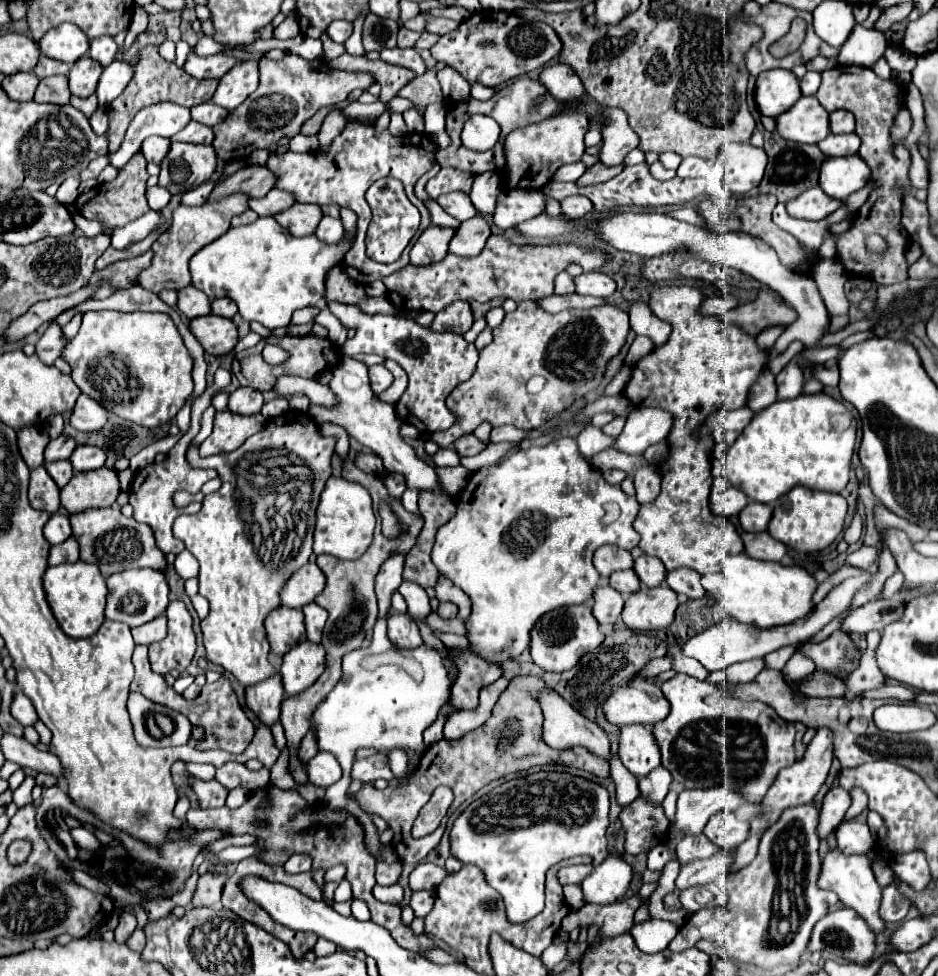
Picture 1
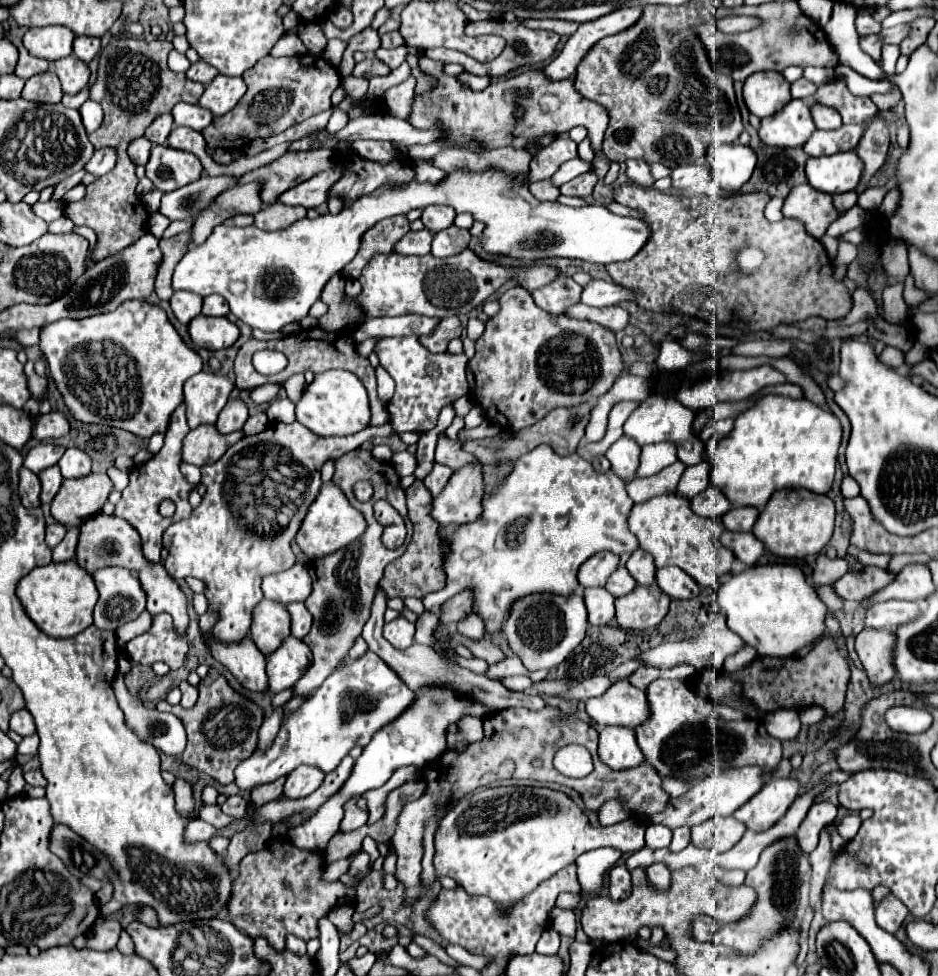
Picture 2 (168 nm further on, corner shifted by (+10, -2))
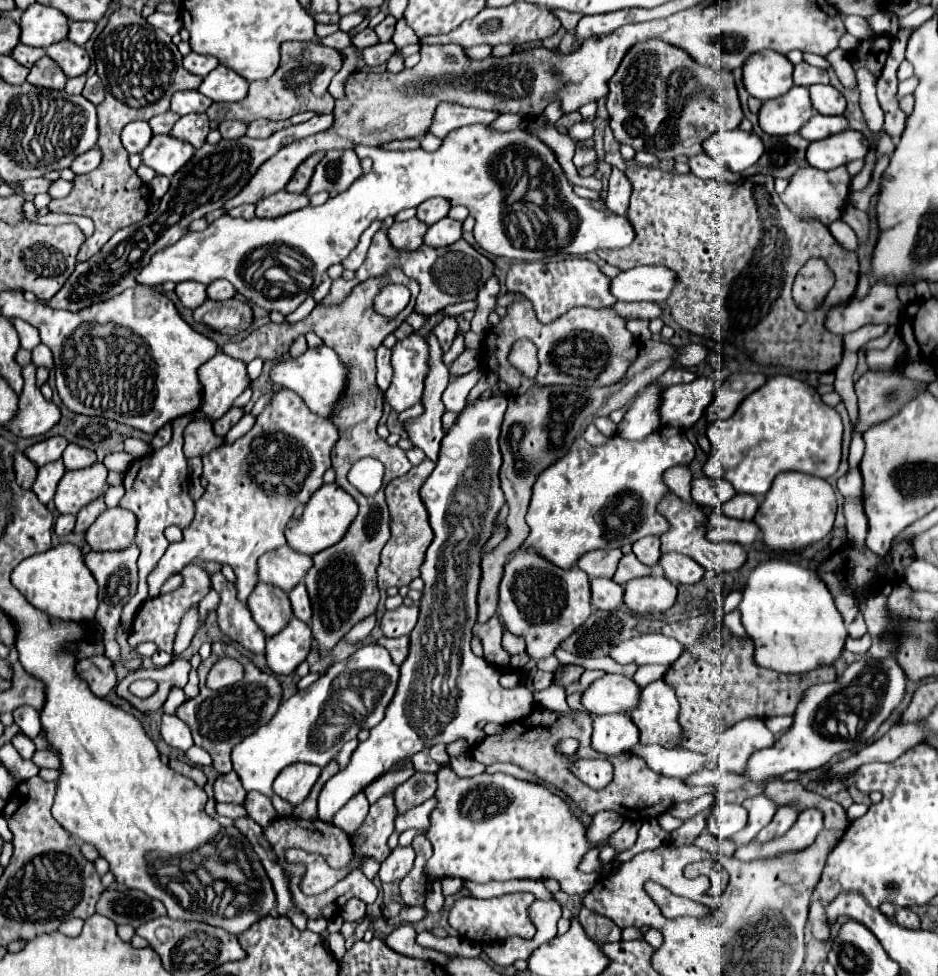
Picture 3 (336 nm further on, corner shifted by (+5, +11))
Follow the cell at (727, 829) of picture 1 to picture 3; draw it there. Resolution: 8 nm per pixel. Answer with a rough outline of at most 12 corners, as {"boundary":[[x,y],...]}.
{"boundary":[[717,802],[707,828],[717,838],[731,838],[747,826],[741,804]]}

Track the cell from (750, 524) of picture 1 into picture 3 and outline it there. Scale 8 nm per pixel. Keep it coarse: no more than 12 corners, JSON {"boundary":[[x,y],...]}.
{"boundary":[[735,494],[723,512],[739,520],[753,520],[759,500]]}

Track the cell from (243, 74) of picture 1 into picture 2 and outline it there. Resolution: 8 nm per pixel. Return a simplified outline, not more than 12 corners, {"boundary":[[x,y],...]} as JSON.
{"boundary":[[218,75],[200,107],[226,115],[246,93],[240,77]]}

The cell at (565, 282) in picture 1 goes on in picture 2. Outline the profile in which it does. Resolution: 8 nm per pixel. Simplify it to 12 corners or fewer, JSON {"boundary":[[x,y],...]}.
{"boundary":[[570,275],[534,289],[534,303],[550,315],[564,315],[580,303],[582,285]]}

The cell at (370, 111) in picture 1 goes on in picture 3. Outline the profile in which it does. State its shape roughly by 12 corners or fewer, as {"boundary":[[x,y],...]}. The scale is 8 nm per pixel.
{"boundary":[[205,114],[177,120],[171,136],[195,148],[205,144],[209,120]]}

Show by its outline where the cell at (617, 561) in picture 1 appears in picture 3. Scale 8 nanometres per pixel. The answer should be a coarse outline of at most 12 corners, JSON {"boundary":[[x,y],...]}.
{"boundary":[[591,550],[577,566],[593,580],[611,578],[621,550]]}

